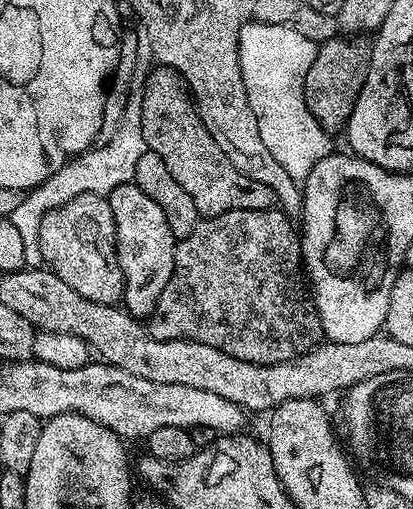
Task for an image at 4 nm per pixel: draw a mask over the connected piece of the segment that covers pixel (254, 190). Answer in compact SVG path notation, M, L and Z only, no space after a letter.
M159 65L146 82L142 102L142 134L149 151L160 154L173 178L192 196L199 217L216 217L230 209L269 211L275 205L274 193L263 183L248 179L228 162L216 140L199 118L189 88L182 76Z

